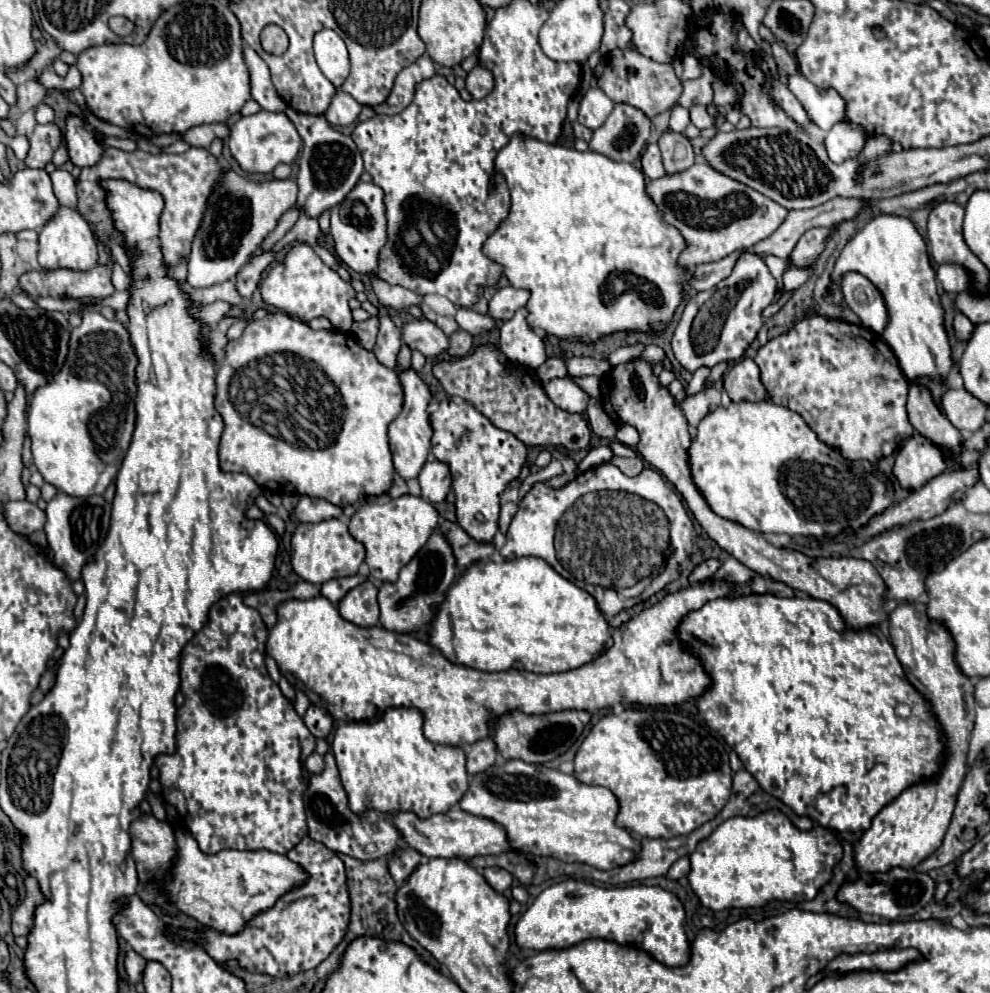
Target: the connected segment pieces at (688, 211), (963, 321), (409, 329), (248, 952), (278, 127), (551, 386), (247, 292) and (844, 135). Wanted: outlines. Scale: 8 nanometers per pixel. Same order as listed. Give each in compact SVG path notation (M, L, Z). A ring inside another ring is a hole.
M702 161L678 175L666 175L656 181L648 181L646 191L662 209L664 219L684 235L688 247L680 255L678 263L686 269L724 259L736 249L750 249L758 241L770 237L788 215L786 207L714 171Z
M956 313L956 319L954 319L954 329L956 329L956 335L958 335L958 339L966 341L966 339L972 335L972 331L974 331L974 325L970 323L970 319L968 319L966 315L962 315L962 313Z
M428 319L406 323L402 329L402 341L426 357L438 357L450 347L448 335L444 335L444 331L440 331L440 327Z
M304 837L290 853L288 857L296 863L300 863L308 873L310 879L306 881L304 887L294 889L290 893L286 893L284 897L278 899L278 903L256 915L252 921L246 923L244 931L238 935L224 935L220 931L208 929L204 933L190 933L190 931L180 931L180 935L194 939L198 943L204 945L204 949L218 961L218 963L226 963L228 959L236 959L244 969L248 971L256 971L256 973L266 973L272 977L288 977L288 975L296 975L300 971L306 969L314 969L318 967L346 937L348 933L348 919L350 919L350 899L348 899L348 889L346 889L346 875L344 875L344 865L338 863L338 855L334 851L330 851L328 847L324 847L322 843L316 843L310 837Z
M260 111L250 117L242 117L238 123L232 125L230 133L230 153L238 161L240 169L246 173L272 173L276 165L286 163L292 165L294 159L298 157L302 139L292 125L292 121L284 113L270 113L270 111Z
M570 377L544 383L544 391L556 407L568 413L582 413L588 405L588 395Z
M266 251L264 255L254 257L252 261L248 261L248 263L240 269L240 273L236 275L236 287L238 287L238 293L240 293L244 299L250 299L250 297L252 297L252 293L254 293L256 287L258 287L258 281L260 281L262 271L272 263L272 259L274 259L274 253Z
M840 121L830 129L824 143L828 157L834 163L842 163L844 159L858 157L864 147L864 141L866 141L866 133L862 127L848 121Z

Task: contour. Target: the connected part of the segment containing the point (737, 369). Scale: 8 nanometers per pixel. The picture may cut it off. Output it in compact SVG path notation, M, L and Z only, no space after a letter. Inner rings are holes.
M744 357L740 363L734 363L730 373L724 379L724 391L734 403L740 401L770 401L768 389L760 379L760 369L750 357Z

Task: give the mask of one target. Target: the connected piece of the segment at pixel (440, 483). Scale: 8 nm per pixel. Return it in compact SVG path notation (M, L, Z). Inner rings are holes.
M438 459L426 461L418 475L418 481L422 487L422 499L430 503L444 501L448 491L452 489L452 477L450 477L448 463L440 463Z

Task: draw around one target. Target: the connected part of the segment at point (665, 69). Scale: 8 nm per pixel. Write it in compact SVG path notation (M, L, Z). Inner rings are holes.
M616 49L616 51L604 55L602 57L602 63L598 63L594 75L596 75L598 87L614 103L628 103L628 105L644 111L644 115L648 115L648 119L654 119L656 115L662 115L664 111L668 111L672 105L678 103L678 99L682 95L682 81L674 75L674 67L670 63L652 63L652 59L644 59L644 55L640 55L638 51L622 51L622 49Z

